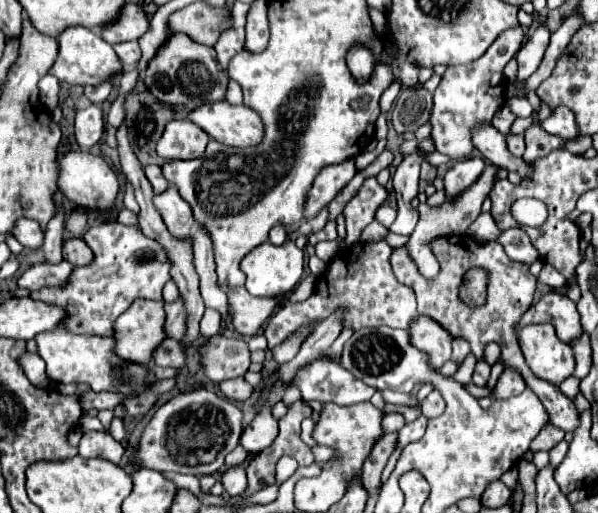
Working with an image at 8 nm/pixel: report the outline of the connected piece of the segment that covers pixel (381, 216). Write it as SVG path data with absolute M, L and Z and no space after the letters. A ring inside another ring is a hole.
M383 204L383 206L379 206L377 212L375 212L375 220L377 220L379 224L383 224L385 228L389 228L389 226L393 224L393 220L395 220L395 210L393 210L389 204Z

